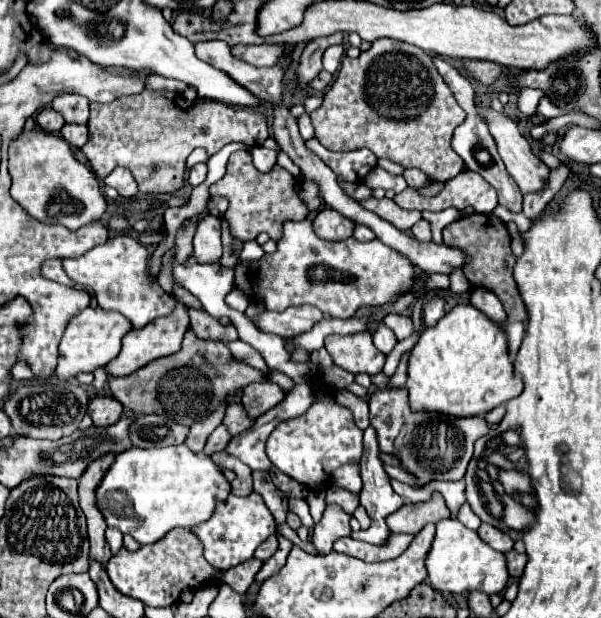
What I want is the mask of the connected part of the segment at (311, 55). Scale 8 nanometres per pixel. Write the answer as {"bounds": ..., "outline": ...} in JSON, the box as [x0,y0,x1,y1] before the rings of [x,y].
{"bounds":[298,33,342,89],"outline":[[[334,33],[330,37],[314,39],[306,43],[298,65],[298,85],[302,89],[308,89],[308,83],[322,71],[322,53],[330,45],[340,45],[340,43],[342,43],[342,33]]]}

